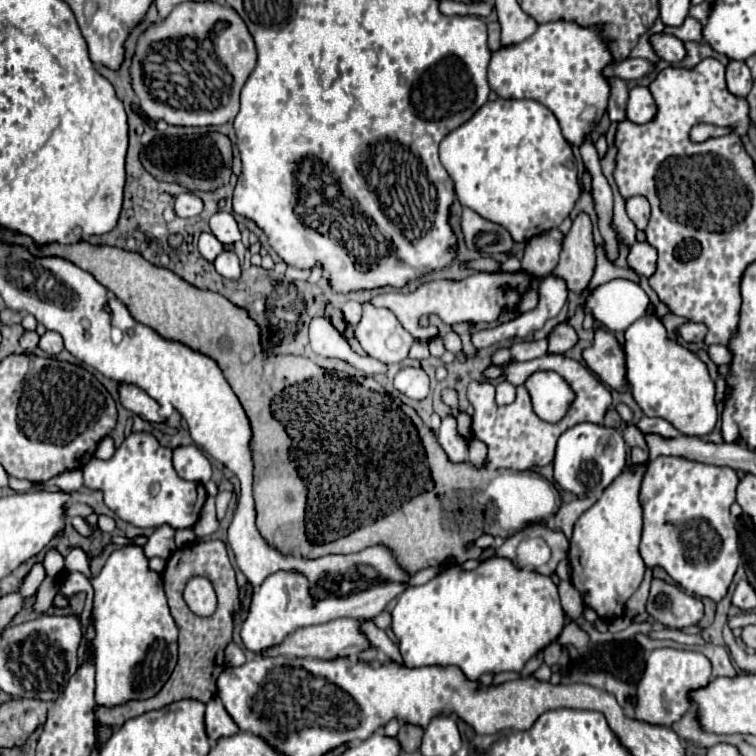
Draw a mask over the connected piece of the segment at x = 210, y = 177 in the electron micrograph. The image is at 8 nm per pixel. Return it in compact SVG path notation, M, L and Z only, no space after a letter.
M208 132L200 136L180 136L172 144L172 136L160 134L150 144L146 144L140 152L142 166L158 180L176 182L186 190L202 190L214 192L224 186L232 174L232 146L228 136L220 132Z

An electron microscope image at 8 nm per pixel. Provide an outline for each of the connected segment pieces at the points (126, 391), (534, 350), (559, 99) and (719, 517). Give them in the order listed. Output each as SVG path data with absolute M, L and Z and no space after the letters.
M120 384L120 402L122 402L124 408L128 408L130 412L134 412L136 416L140 416L146 422L166 422L166 418L162 418L158 414L158 410L160 410L158 402L152 400L138 386Z
M546 339L542 340L520 340L510 346L512 361L524 362L543 356L547 353L548 343Z
M556 20L540 24L524 42L494 52L488 66L488 84L498 98L530 98L544 104L558 118L564 138L574 146L582 146L596 126L596 122L582 118L584 108L596 106L596 120L606 112L610 80L602 70L610 64L614 64L614 56L608 40L602 38L600 24L580 26L574 20Z
M658 456L656 460L650 460L640 486L640 504L644 510L640 556L644 558L644 564L648 568L662 566L674 578L674 582L684 588L686 594L720 602L726 596L734 572L740 564L738 532L734 520L730 518L730 506L736 500L738 482L738 474L730 468L702 464L676 456Z

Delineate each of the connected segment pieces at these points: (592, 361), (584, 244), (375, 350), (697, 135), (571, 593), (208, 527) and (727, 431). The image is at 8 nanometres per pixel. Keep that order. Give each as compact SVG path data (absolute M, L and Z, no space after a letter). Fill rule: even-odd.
M604 328L596 330L594 344L584 350L584 360L588 362L588 368L600 376L604 384L618 392L628 392L626 382L626 360L624 350L616 336Z
M580 214L570 232L566 234L564 248L560 254L560 262L554 268L554 275L567 282L568 289L576 294L582 294L596 268L594 240L592 240L592 224L586 214Z
M364 304L362 320L354 332L368 356L386 364L406 360L414 342L414 338L402 328L390 310L374 308L372 304Z
M698 124L690 132L690 140L692 142L706 142L708 138L718 138L728 132L730 132L730 128L714 128L712 124Z
M560 580L558 590L560 590L560 600L562 600L564 612L566 612L570 618L582 616L582 612L584 612L584 602L582 602L580 592L578 592L570 582L566 582L566 580Z
M208 496L204 508L202 508L202 514L200 514L200 520L196 522L194 526L194 532L196 532L196 542L210 536L212 532L216 532L218 528L218 518L216 518L216 506L214 506L214 498Z
M726 392L724 404L726 404L726 408L724 408L724 414L722 414L722 440L732 442L732 440L738 438L738 426L736 426L736 422L732 420L732 402L730 402L728 392Z

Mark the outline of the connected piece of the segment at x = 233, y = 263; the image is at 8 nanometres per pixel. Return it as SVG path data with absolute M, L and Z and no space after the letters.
M224 250L216 262L214 262L218 274L222 274L226 280L238 280L240 278L240 262L238 262L238 256L230 250Z

